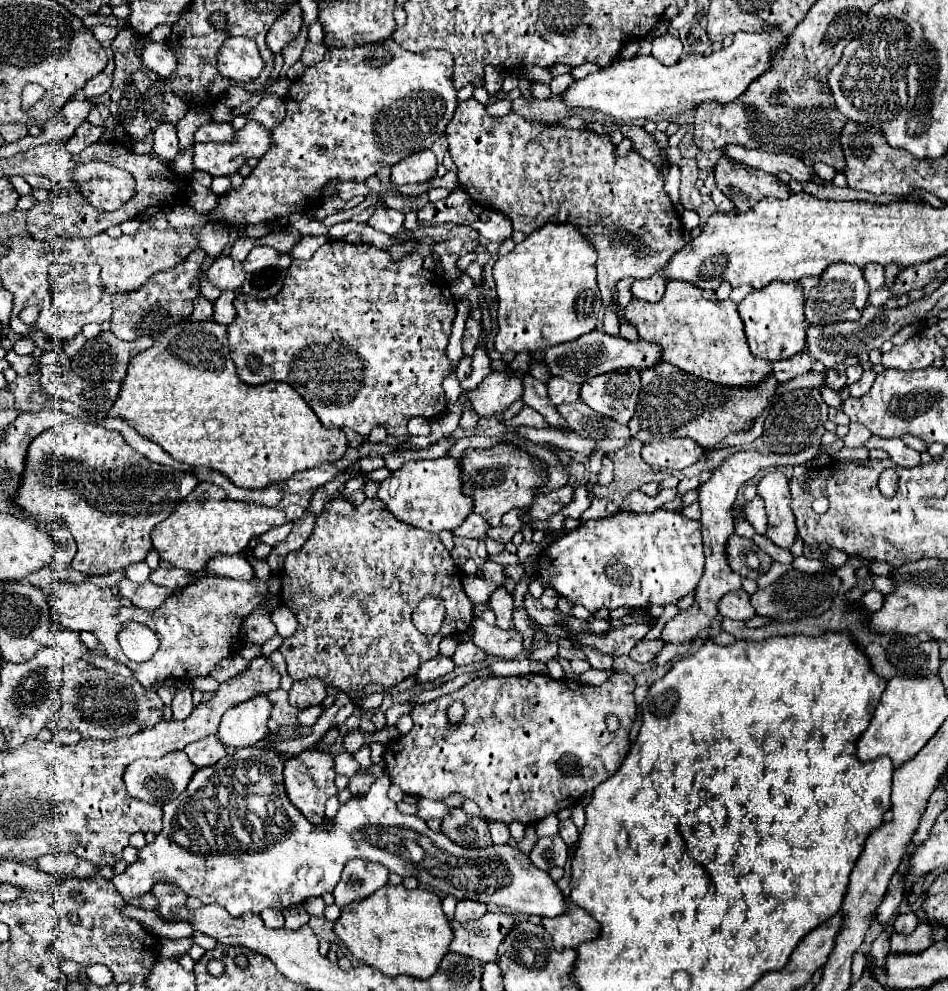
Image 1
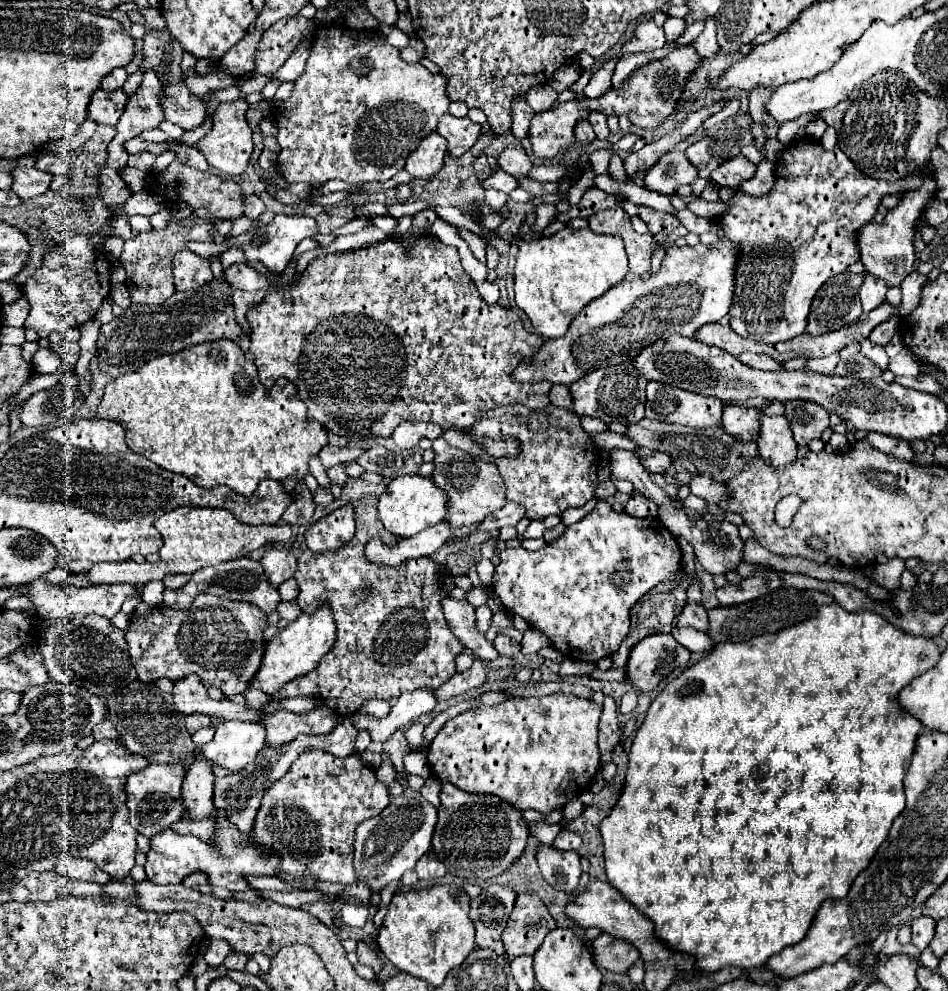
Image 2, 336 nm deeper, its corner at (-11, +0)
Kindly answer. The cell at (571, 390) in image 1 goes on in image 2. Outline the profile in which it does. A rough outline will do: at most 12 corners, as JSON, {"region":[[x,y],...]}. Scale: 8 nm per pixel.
{"region":[[552,386],[550,402],[572,410],[574,402],[568,386]]}

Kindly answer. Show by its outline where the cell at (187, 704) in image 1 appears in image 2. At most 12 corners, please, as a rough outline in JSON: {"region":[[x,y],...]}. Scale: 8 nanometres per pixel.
{"region":[[206,714],[186,716],[186,728],[190,734],[210,726]]}

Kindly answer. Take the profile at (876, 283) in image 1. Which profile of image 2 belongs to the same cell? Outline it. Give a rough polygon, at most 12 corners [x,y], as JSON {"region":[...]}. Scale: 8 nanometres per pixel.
{"region":[[866,274],[860,286],[864,312],[886,300],[888,286],[882,278]]}

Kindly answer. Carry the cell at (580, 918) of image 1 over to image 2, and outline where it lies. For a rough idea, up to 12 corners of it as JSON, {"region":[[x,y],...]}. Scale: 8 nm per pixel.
{"region":[[602,932],[592,940],[592,958],[624,974],[640,958],[632,942]]}

